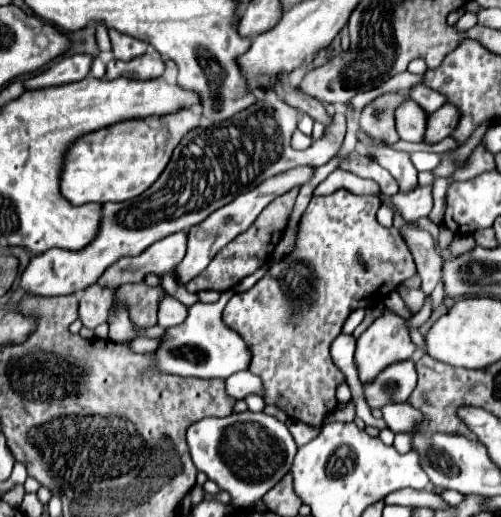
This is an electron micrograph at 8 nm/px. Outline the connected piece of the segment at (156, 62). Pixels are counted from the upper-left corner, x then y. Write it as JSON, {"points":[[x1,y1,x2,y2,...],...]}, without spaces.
{"points":[[160,53,142,55,132,61,110,61,106,65,104,79,118,79,118,77,132,77,132,79,158,79,164,71,164,63]]}

